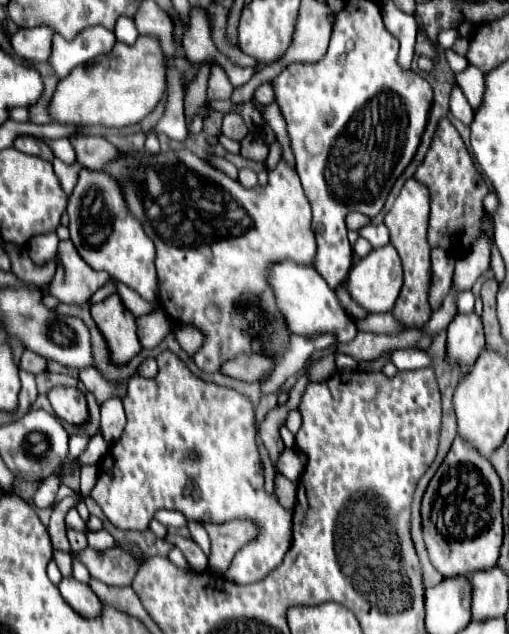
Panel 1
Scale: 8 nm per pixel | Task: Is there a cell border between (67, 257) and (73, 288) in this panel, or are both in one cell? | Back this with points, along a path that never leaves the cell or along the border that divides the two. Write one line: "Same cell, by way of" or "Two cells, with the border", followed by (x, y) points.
Same cell, by way of (72, 273)

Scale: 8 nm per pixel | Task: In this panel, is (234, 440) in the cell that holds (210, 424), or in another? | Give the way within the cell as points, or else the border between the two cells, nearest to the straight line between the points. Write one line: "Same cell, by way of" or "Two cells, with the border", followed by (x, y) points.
Same cell, by way of (220, 435)

